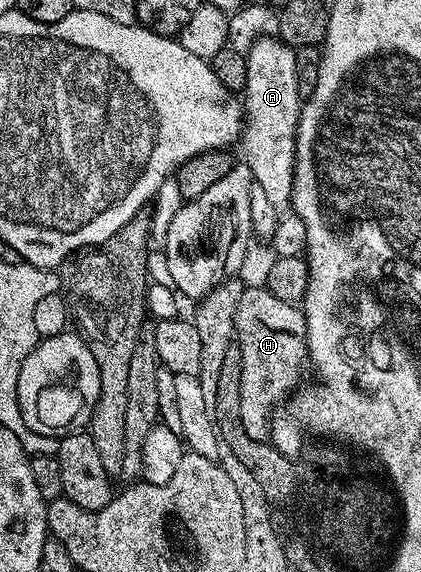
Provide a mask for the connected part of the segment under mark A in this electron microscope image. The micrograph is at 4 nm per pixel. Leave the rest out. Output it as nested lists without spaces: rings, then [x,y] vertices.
[[[277,37],[261,38],[247,52],[247,85],[243,92],[243,119],[247,126],[243,131],[243,162],[250,167],[254,184],[264,189],[279,213],[293,202],[295,145],[303,106],[297,55],[294,48]]]

